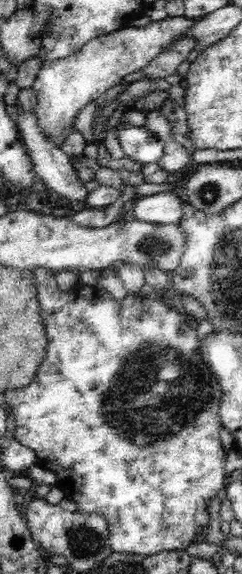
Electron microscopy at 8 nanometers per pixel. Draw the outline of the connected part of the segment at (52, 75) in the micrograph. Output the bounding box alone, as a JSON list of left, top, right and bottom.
[31,16,195,146]

